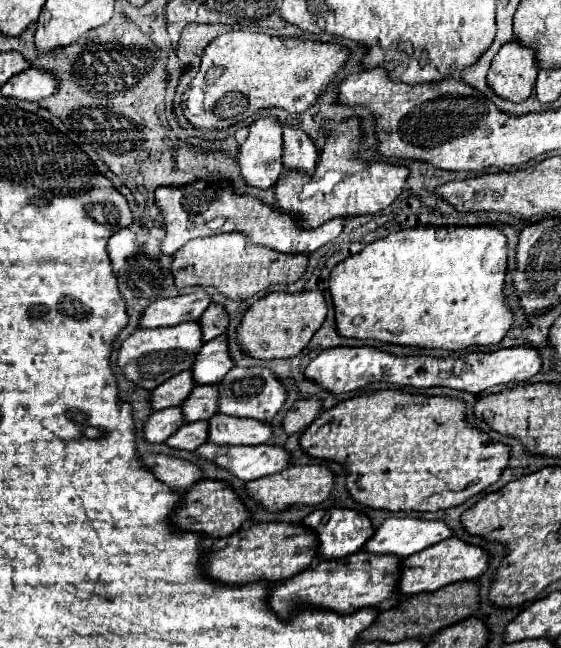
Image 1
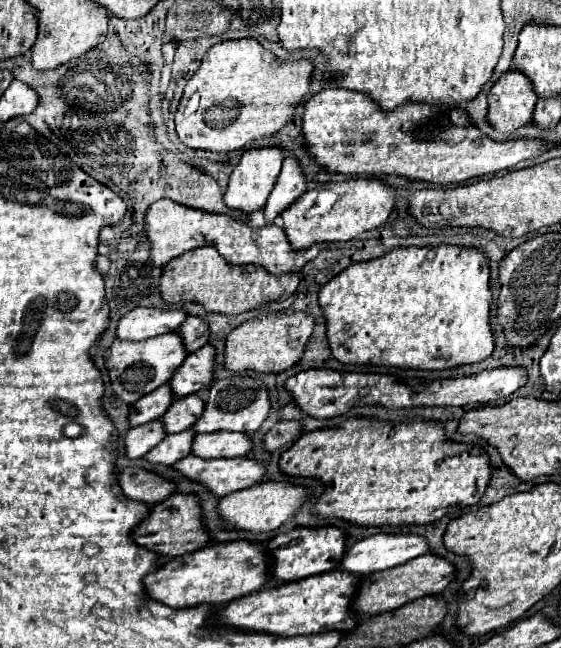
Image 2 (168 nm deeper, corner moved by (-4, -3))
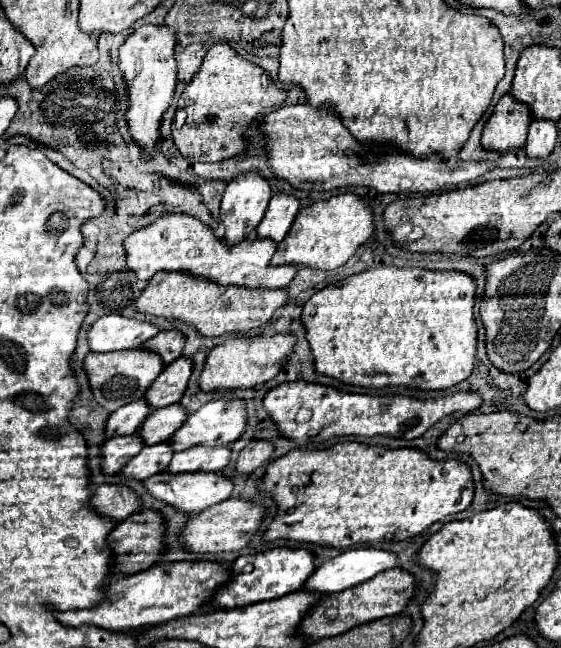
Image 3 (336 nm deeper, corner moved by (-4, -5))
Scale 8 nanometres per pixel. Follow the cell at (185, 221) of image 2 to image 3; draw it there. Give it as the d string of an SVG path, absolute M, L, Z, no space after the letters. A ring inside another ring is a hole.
M166 213L154 223L134 231L126 241L128 267L138 273L138 279L150 279L156 271L190 271L194 275L212 279L220 285L246 285L280 289L288 287L294 279L296 265L270 265L276 253L272 239L244 239L238 245L228 245L222 237L216 237L214 229L204 221L198 221L186 213Z

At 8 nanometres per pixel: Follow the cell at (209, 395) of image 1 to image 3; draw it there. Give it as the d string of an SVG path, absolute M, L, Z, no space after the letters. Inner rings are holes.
M180 403L162 407L162 409L152 409L152 413L148 415L148 421L144 421L138 433L144 437L146 445L154 445L170 439L176 433L176 429L184 425L186 419L188 419L188 413Z

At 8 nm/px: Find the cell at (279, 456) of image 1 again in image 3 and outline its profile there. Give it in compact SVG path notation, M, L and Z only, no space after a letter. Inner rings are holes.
M162 471L162 473L148 477L144 483L156 499L170 503L172 507L184 513L200 513L200 509L208 509L228 499L234 489L234 481L230 477L222 473L204 473L204 471L194 471L194 473L164 473Z

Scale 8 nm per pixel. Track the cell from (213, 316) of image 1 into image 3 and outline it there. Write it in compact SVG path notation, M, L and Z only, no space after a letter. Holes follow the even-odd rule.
M170 329L170 331L160 331L156 337L152 337L152 341L148 341L148 345L142 345L142 347L160 353L162 361L170 365L172 361L182 357L184 343L186 343L184 333L178 329Z

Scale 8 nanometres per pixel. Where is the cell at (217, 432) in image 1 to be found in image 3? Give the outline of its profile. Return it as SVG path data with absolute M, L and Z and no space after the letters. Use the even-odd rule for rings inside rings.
M192 447L176 453L168 465L168 473L186 471L222 471L230 463L230 447Z

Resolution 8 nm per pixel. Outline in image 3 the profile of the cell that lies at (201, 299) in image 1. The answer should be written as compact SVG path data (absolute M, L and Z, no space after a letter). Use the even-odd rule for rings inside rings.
M108 315L100 317L88 329L88 343L92 351L122 351L134 349L144 345L152 339L160 329L152 323L142 323L138 319L122 317L122 315Z

